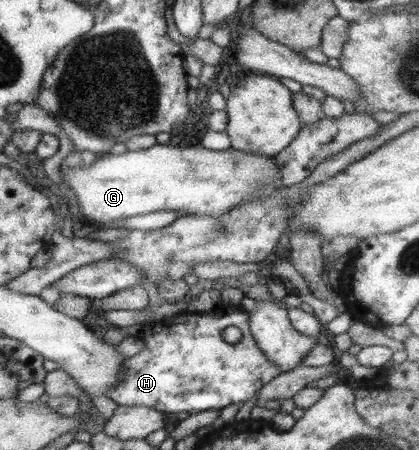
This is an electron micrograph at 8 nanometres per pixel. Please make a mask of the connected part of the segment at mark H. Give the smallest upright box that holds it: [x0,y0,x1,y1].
[108,305,282,414]

